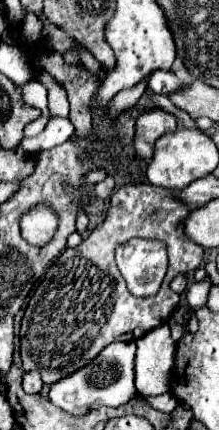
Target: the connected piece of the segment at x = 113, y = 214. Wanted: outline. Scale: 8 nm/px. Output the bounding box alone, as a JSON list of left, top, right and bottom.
[21,184,203,386]

